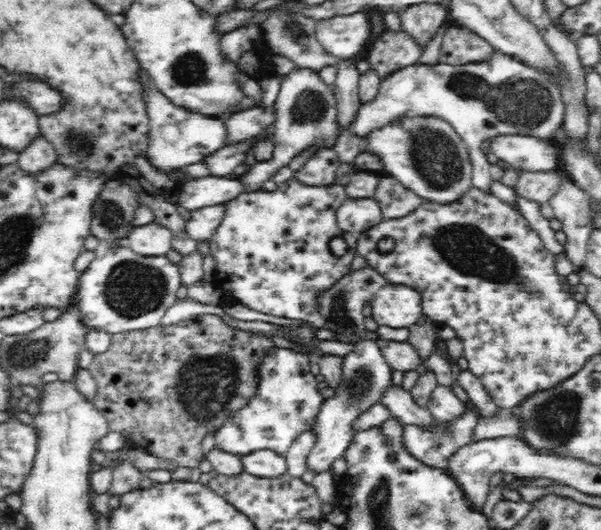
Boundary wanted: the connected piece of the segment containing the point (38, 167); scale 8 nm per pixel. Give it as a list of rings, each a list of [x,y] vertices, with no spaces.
[[[37,137],[25,151],[21,151],[16,165],[27,176],[39,176],[57,164],[54,147],[41,137]]]

